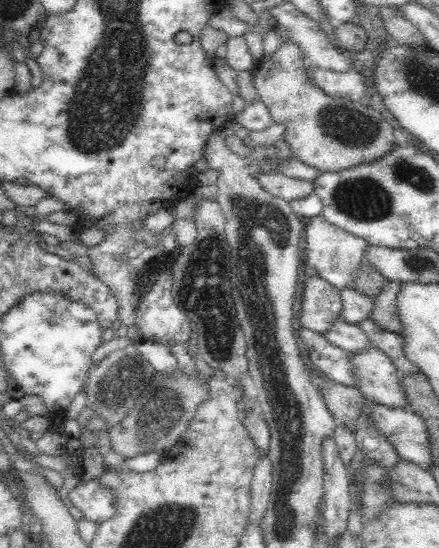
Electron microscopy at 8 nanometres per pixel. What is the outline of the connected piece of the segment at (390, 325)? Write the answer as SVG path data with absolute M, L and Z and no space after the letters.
M387 281L385 284L383 292L374 300L375 310L371 313L371 319L387 331L401 334L405 329L398 307L398 296L402 285L397 281Z

